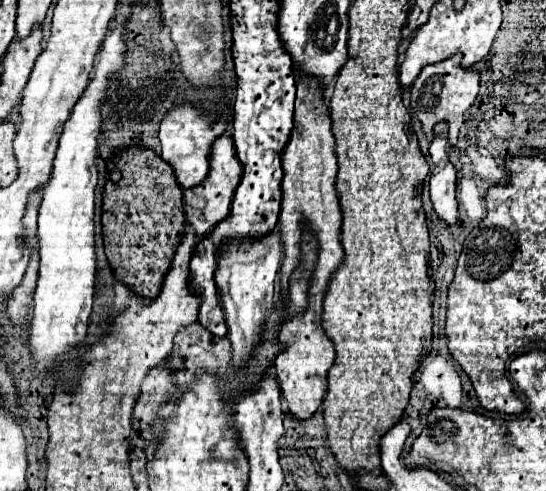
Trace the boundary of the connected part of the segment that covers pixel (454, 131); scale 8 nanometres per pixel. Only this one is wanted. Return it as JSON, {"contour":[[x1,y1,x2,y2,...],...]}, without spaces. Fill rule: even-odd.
{"contour":[[455,54,447,60,429,64,419,72,419,78,411,84,411,104,409,104,409,108,421,120,427,140,431,140,433,126,439,120,447,120,447,124,449,124,449,144,455,146,459,128,465,120,465,112,475,104,477,92,479,92,479,72,473,70,473,68,463,68,461,66,461,54]]}

